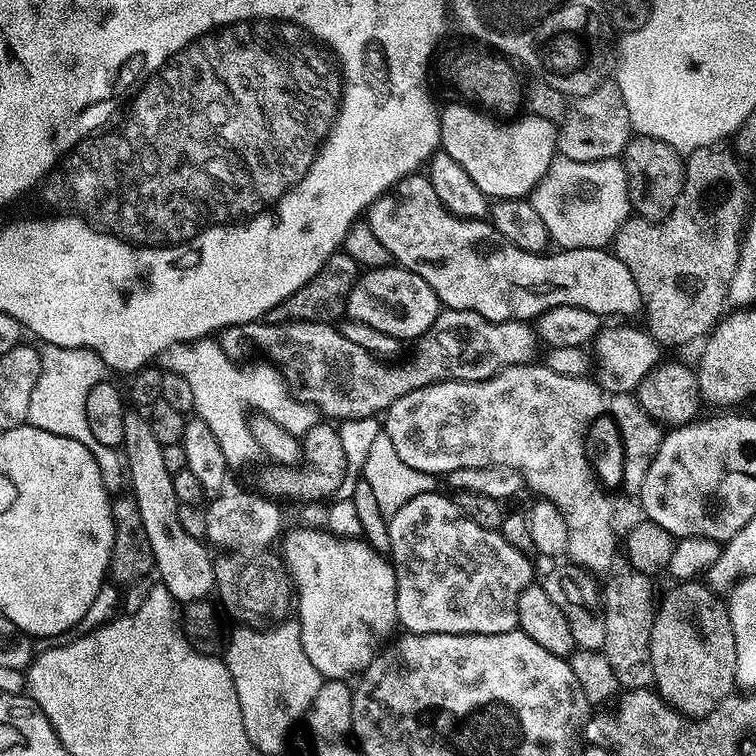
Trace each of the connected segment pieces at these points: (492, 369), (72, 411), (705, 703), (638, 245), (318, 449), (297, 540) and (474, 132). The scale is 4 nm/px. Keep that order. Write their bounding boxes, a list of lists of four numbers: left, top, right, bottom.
[[218,308,538,422],[27,344,126,493],[650,582,738,718],[614,146,750,349],[260,422,347,504],[282,526,398,681],[439,103,557,200]]

